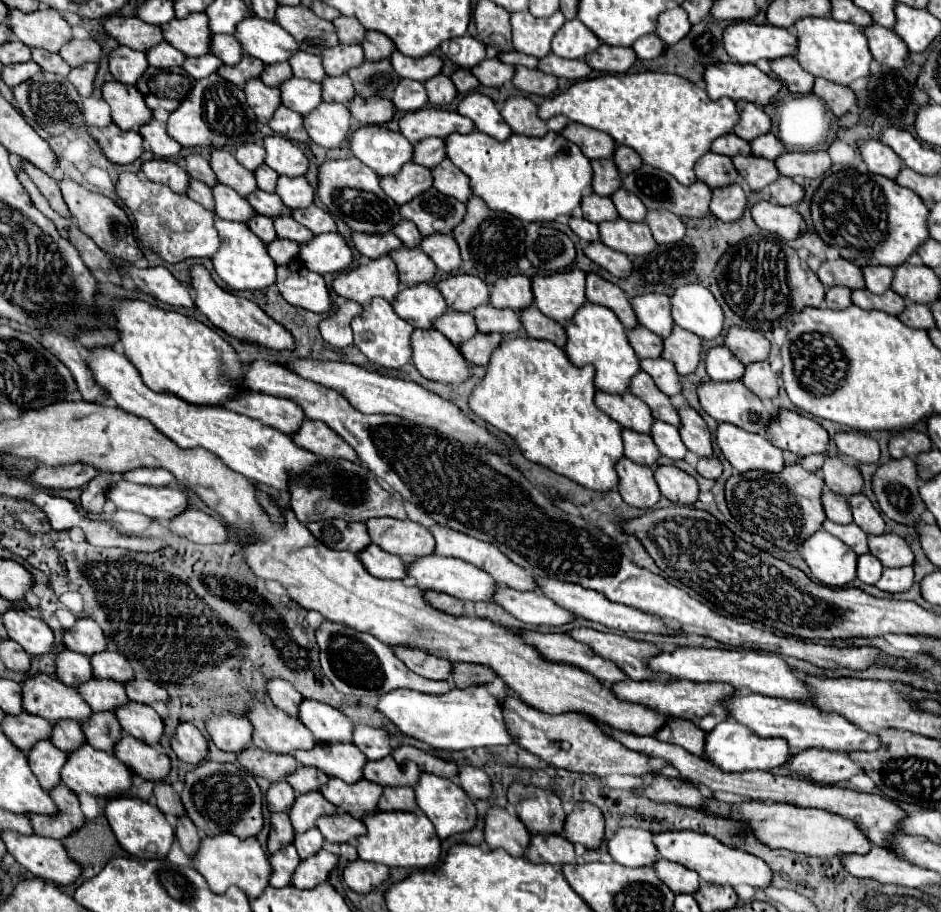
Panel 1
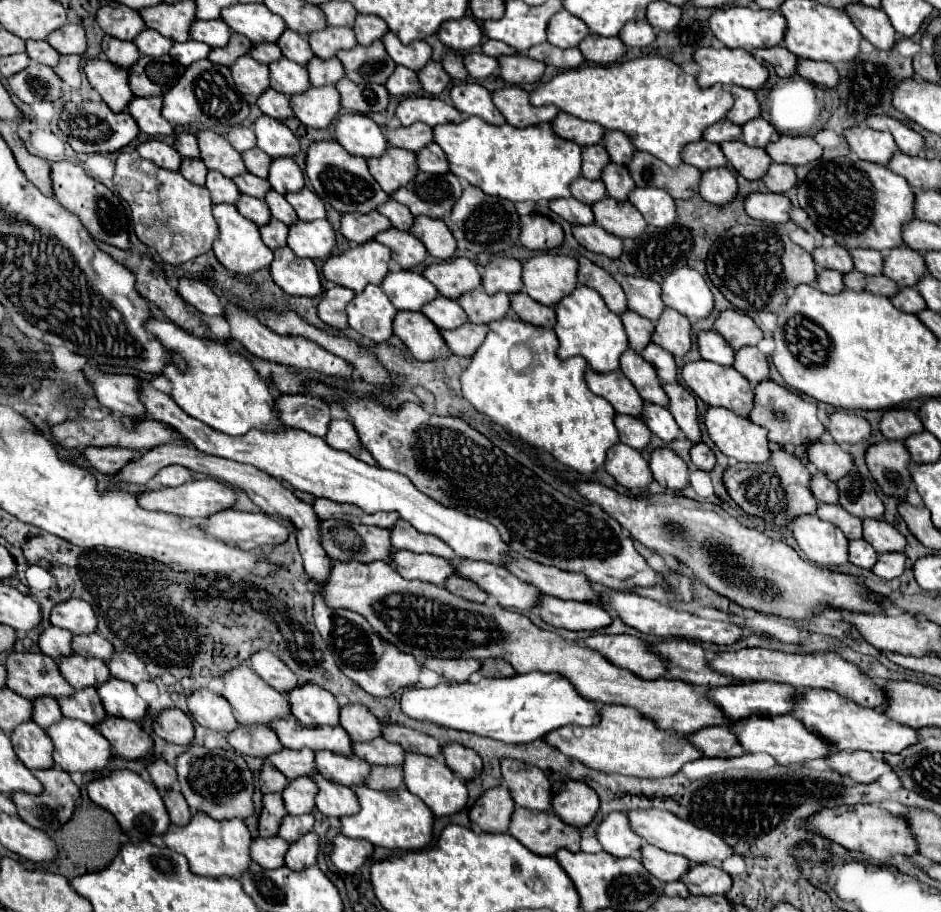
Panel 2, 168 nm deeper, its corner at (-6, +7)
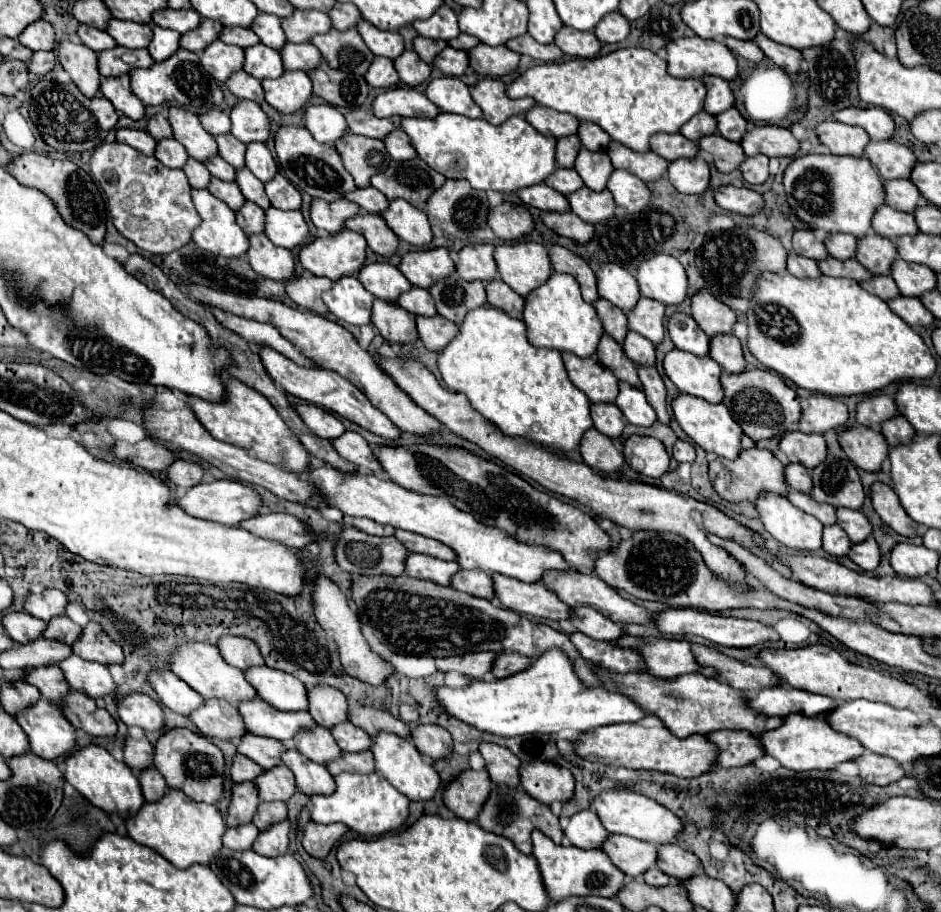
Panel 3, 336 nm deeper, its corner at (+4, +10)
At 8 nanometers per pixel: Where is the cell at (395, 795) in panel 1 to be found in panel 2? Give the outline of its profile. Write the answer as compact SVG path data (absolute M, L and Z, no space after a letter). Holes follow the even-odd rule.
M371 766L365 786L381 792L403 788L403 770L399 766Z

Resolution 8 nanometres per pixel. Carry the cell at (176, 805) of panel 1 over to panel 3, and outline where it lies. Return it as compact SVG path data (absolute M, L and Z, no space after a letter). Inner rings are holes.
M127 739L125 743L125 763L135 771L141 773L153 765L153 747L147 739Z

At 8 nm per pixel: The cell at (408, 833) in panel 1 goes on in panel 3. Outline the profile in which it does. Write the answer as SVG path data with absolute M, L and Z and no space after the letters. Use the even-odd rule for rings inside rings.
M341 773L335 777L337 789L329 797L311 797L309 809L311 819L321 825L345 823L349 829L357 831L363 837L381 837L389 831L397 831L409 817L409 799L399 793L387 779L381 775L351 775Z

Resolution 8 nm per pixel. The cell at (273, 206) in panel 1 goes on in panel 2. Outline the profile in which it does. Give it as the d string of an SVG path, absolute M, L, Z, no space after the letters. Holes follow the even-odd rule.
M243 172L243 174L235 176L233 182L237 184L239 192L249 194L249 196L255 196L255 198L265 198L265 192L269 190L269 182L267 180L257 178L257 176L249 174L249 172Z

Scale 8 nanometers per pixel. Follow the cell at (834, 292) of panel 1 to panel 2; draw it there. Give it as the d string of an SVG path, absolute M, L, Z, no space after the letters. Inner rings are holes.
M819 270L815 282L817 282L817 288L825 294L837 294L845 288L843 286L843 274L839 274L835 270Z

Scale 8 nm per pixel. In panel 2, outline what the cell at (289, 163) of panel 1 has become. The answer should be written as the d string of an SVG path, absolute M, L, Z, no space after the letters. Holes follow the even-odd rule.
M259 116L253 124L253 132L257 136L257 148L261 148L271 158L293 156L295 152L299 152L295 134L283 122L271 116Z

